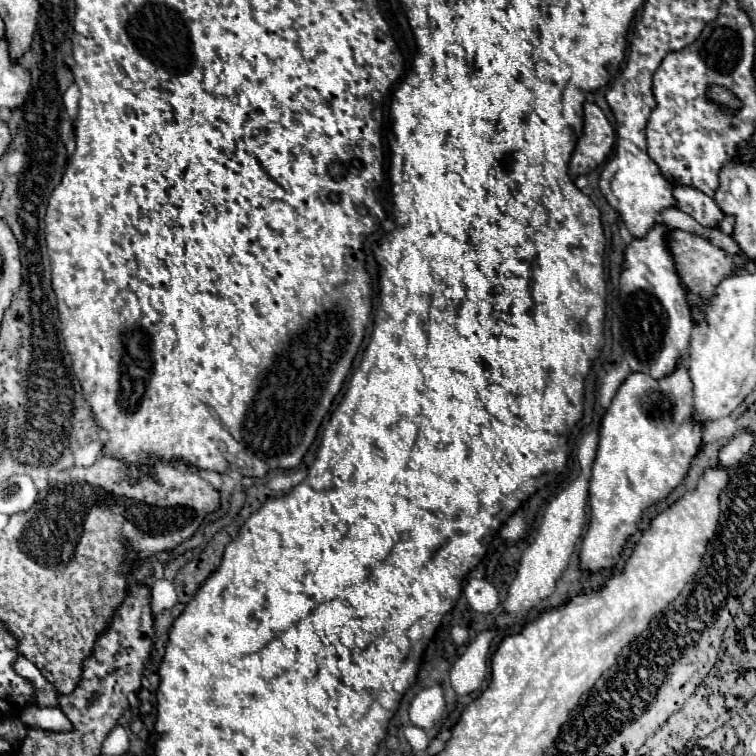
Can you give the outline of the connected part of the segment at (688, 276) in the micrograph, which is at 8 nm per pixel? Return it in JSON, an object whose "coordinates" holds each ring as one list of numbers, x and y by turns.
{"coordinates":[[670,230,668,234,668,246,676,262,676,270,680,274,680,280,686,290,698,290,698,294,710,294,714,286,728,276,734,276,734,258,726,254,724,250,712,246,706,238,688,234,682,230]]}

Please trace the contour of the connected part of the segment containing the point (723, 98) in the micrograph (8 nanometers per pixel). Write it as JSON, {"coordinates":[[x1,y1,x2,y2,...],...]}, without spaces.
{"coordinates":[[710,88,708,98,716,100,716,102,720,102,720,104,724,104,724,106,730,106,730,108,738,108,738,106,740,106,740,102,738,102,738,100,730,94,730,90,726,90,726,88]]}

